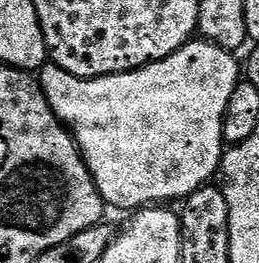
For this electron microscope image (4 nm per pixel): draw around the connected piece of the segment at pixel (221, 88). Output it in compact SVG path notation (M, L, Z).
M190 40L171 56L126 74L80 78L46 64L39 71L39 81L55 116L68 126L81 149L101 199L110 207L137 212L154 204L169 204L172 198L184 200L220 171L226 145L223 120L227 104L231 104L231 92L243 78L243 66L237 57L210 42Z

